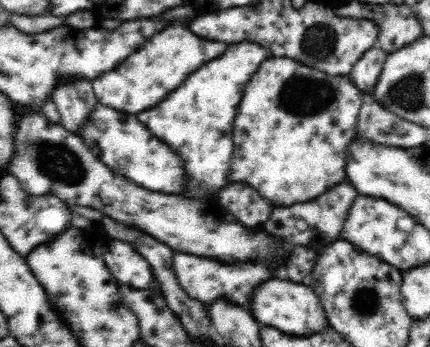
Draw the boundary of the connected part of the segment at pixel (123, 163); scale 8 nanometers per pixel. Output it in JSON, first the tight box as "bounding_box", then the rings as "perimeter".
{"bounding_box":[77,103,185,194],"perimeter":[[[97,103],[93,109],[91,109],[91,113],[89,113],[89,117],[85,117],[85,121],[81,123],[81,127],[79,127],[79,131],[77,131],[77,135],[81,136],[81,139],[90,147],[90,150],[93,152],[93,155],[101,160],[105,165],[108,165],[111,169],[117,172],[117,175],[123,176],[131,181],[134,181],[135,184],[141,186],[142,188],[149,189],[151,191],[161,192],[161,193],[175,193],[179,194],[183,191],[183,187],[185,187],[185,168],[183,168],[183,164],[181,161],[181,156],[177,154],[177,152],[173,152],[169,146],[165,142],[158,140],[153,133],[151,133],[146,125],[143,125],[139,119],[137,119],[136,115],[133,117],[127,117],[127,115],[123,112],[117,111],[116,109],[111,109],[110,107],[104,106],[101,103]]]}

